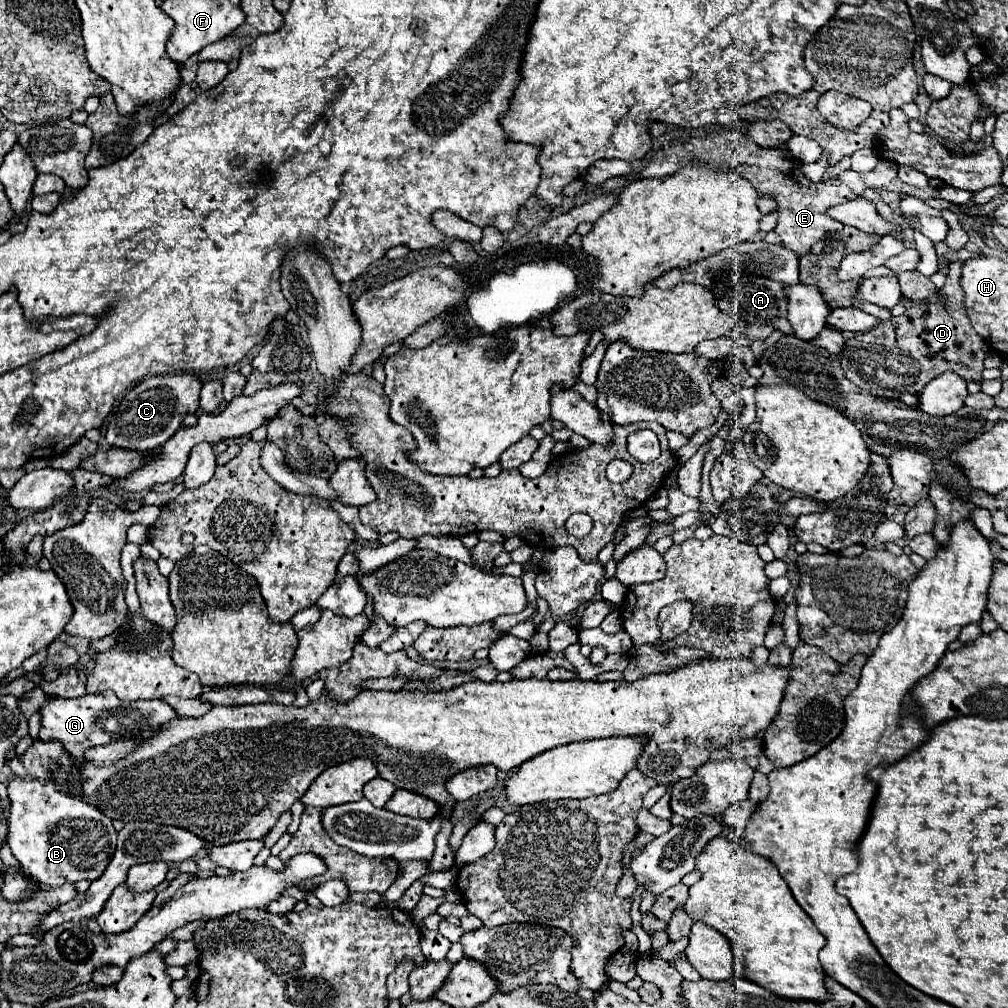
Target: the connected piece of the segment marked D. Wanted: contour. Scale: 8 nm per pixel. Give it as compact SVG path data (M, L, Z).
M954 261L948 265L949 275L944 286L939 290L939 300L928 303L924 307L914 305L906 313L892 317L890 321L882 321L876 329L860 335L852 335L846 339L844 349L840 351L840 367L844 367L844 375L858 385L862 391L870 389L896 389L896 391L912 391L918 393L924 385L944 371L956 371L966 381L982 381L984 359L988 351L988 343L976 335L972 321L964 311L964 291L960 291L961 269L964 261Z

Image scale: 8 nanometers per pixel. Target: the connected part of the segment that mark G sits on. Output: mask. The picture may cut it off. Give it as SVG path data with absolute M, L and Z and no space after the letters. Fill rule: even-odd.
M112 691L96 693L96 695L82 695L78 699L50 699L40 707L42 713L42 729L40 739L56 739L64 745L64 749L76 759L84 761L84 753L90 747L106 745L112 741L124 741L124 739L150 739L152 735L158 735L166 723L176 719L176 711L162 699L150 699L150 701L120 701Z

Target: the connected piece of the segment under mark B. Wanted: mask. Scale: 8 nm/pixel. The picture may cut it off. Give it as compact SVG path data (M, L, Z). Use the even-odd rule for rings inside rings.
M14 777L8 783L10 817L6 843L20 861L22 871L38 883L58 887L78 883L80 879L98 879L116 849L116 829L100 809L80 801L80 797L64 795L54 785L40 785Z

